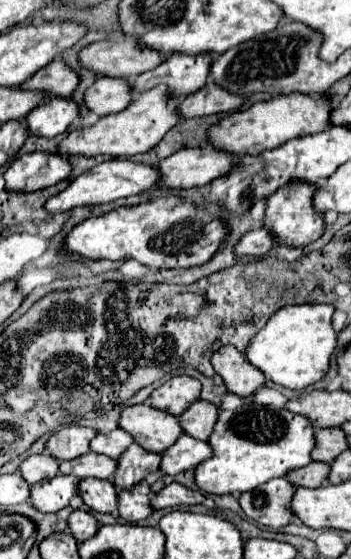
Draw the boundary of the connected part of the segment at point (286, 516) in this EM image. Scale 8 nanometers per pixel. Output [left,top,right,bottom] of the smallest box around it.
[240,479,294,529]

